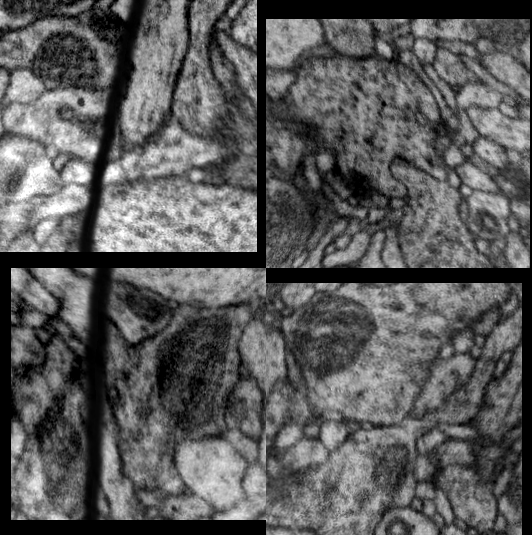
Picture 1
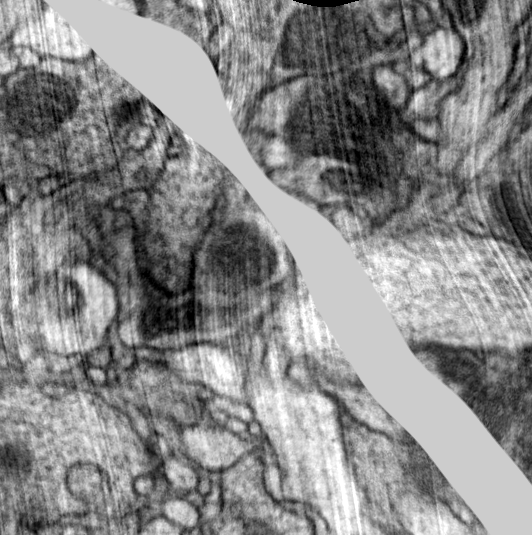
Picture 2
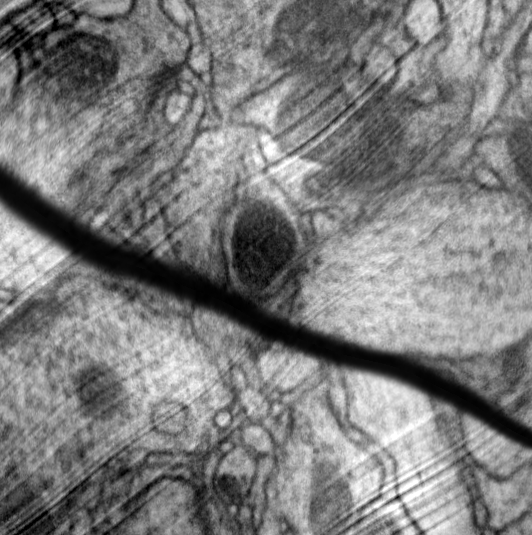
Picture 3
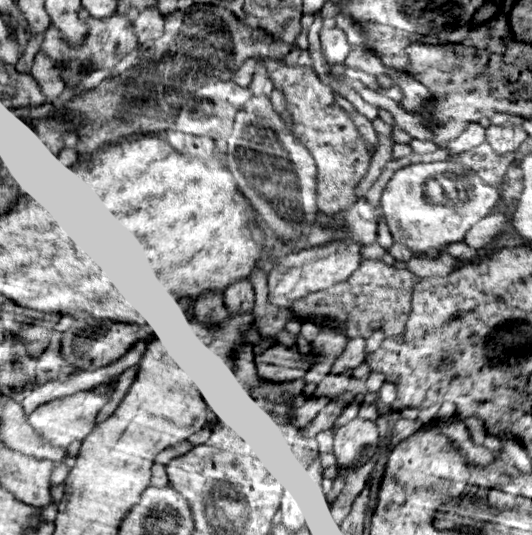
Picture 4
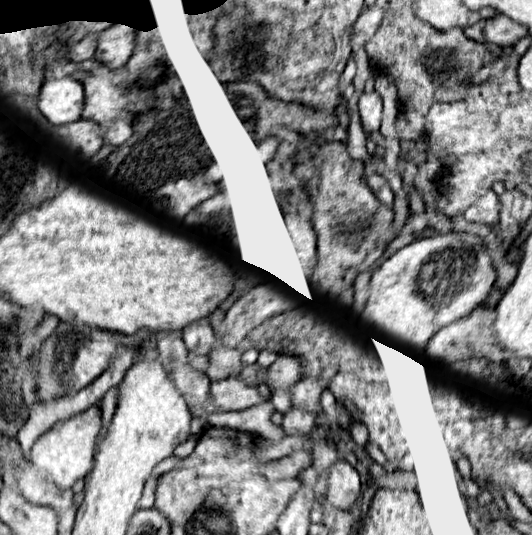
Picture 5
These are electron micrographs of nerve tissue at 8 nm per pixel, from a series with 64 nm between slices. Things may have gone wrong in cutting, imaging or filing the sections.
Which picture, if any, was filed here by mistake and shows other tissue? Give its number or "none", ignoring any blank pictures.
none

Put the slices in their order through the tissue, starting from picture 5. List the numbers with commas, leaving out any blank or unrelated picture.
5, 4, 3, 2, 1

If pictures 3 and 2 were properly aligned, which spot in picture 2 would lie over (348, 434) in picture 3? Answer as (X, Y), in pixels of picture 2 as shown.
(280, 506)

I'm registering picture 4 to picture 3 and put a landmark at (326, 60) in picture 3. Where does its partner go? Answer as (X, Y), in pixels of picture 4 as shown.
(195, 1)

